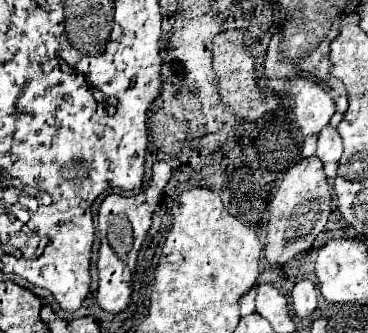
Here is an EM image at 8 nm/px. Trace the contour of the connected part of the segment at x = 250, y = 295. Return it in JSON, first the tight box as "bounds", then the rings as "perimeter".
{"bounds":[240,285,256,315],"perimeter":[[[256,285],[242,295],[242,299],[240,299],[240,313],[242,315],[248,315],[250,311],[256,311],[256,307],[254,307],[254,295],[256,295]]]}

